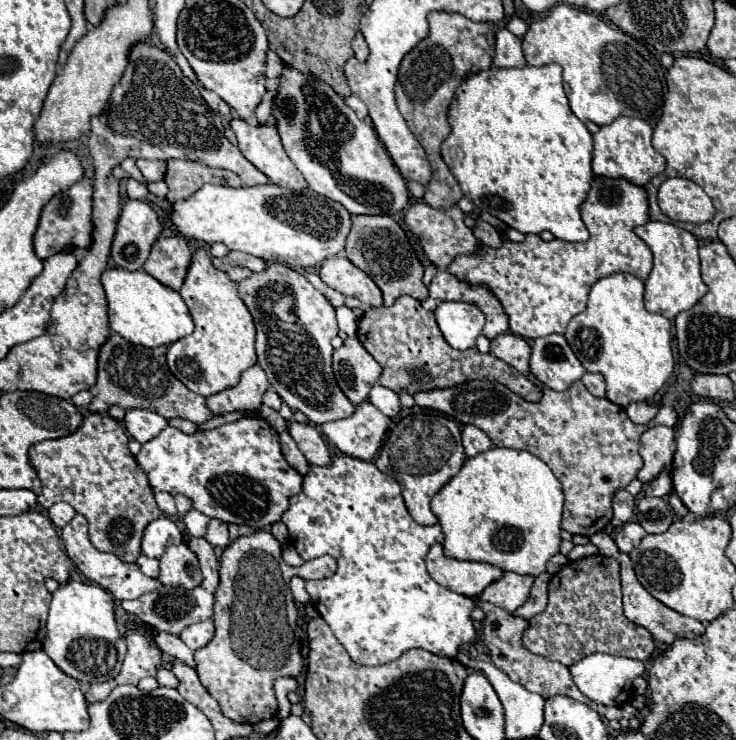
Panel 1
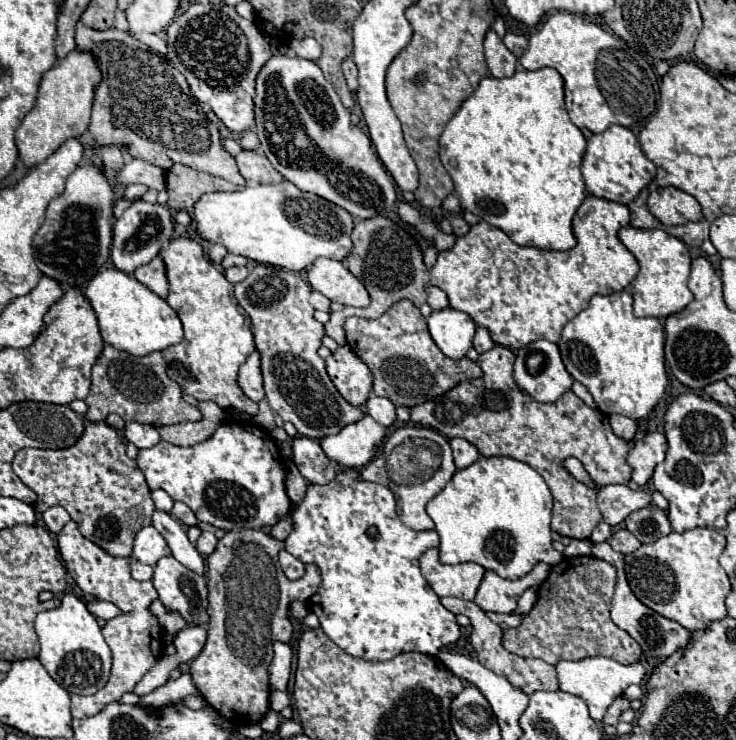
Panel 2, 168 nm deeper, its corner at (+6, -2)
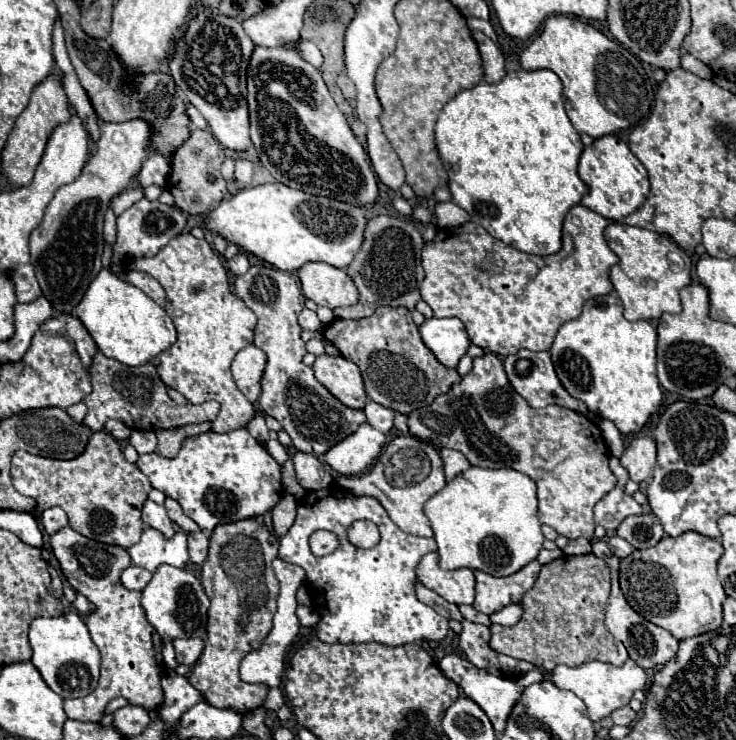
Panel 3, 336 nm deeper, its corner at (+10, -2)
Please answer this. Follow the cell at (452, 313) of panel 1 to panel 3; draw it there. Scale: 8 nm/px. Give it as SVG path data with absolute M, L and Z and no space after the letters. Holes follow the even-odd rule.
M430 318L430 320L424 320L424 324L420 326L420 336L422 336L424 344L430 348L430 352L438 358L438 362L444 364L446 368L456 368L458 360L466 354L466 350L470 346L470 338L466 334L466 328L462 326L462 322L458 318Z

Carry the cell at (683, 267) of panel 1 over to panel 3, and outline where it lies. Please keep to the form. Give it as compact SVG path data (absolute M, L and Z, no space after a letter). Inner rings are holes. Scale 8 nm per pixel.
M620 222L608 224L604 230L604 236L606 236L610 250L620 258L620 262L610 268L610 282L624 304L624 318L626 320L658 320L664 312L678 314L682 310L680 290L690 284L690 266L692 264L690 264L690 258L686 256L686 252L682 252L668 236L662 236L662 234L656 234L656 232L638 228L638 226L620 224Z

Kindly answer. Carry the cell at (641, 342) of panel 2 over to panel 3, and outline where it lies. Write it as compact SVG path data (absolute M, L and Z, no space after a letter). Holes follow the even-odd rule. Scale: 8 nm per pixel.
M616 292L586 300L582 314L558 328L554 344L550 348L550 356L558 380L562 382L566 392L582 400L588 410L596 412L602 420L614 422L620 434L638 432L646 424L646 420L660 408L662 390L656 378L656 330L646 320L628 322L622 316L622 302Z

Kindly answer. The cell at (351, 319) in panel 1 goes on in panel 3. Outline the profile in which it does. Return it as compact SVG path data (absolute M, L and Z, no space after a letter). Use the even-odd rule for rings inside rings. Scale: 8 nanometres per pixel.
M304 308L304 310L300 312L298 324L302 326L302 330L308 330L308 332L314 332L314 330L320 330L320 328L322 328L322 322L318 320L316 312L312 312L312 310L308 310L308 308Z

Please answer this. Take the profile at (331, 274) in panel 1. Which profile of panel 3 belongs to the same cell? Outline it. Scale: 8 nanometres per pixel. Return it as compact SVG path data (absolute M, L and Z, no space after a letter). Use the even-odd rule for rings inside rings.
M308 262L298 270L300 286L306 298L314 300L318 306L342 308L354 306L358 302L358 288L350 276L324 262Z

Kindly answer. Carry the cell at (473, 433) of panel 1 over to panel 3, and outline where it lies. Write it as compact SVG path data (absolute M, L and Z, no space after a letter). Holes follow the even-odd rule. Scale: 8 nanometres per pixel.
M444 448L440 450L440 458L444 462L444 474L446 474L446 480L450 482L454 476L458 476L460 472L468 470L470 468L470 462L458 452L458 450L450 450L450 448Z

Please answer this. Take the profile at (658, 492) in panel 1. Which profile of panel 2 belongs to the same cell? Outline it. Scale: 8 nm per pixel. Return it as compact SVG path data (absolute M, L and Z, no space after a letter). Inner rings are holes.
M602 486L598 488L598 508L612 528L626 520L626 516L638 508L652 504L648 490L630 490L628 486Z

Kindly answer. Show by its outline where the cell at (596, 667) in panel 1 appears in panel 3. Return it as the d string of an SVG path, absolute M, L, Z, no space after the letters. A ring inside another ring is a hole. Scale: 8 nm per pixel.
M626 660L624 666L612 666L606 662L586 662L578 668L570 666L556 666L550 674L550 680L564 690L574 692L588 708L588 716L592 722L600 722L604 716L610 716L616 708L628 706L636 690L644 690L646 686L646 672L634 662Z

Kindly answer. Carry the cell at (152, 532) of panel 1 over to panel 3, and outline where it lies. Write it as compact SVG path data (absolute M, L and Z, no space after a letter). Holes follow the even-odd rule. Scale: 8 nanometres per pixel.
M146 528L142 532L140 542L134 544L128 552L136 566L142 566L150 572L156 572L160 564L182 568L190 562L186 548L186 534L182 530L178 530L172 538L166 538L162 532Z

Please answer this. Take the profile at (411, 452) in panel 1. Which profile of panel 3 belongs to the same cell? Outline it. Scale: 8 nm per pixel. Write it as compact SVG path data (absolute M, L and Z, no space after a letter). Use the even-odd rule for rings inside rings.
M396 436L364 476L340 476L338 484L354 496L372 496L384 506L392 522L408 534L430 538L434 532L422 512L424 502L446 486L442 460L436 448L414 436Z

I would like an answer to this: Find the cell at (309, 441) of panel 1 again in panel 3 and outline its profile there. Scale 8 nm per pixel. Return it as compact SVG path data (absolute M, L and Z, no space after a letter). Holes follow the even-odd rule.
M296 452L292 462L296 466L296 478L304 490L316 492L316 490L328 488L332 484L332 474L326 472L320 458L316 458L312 454Z

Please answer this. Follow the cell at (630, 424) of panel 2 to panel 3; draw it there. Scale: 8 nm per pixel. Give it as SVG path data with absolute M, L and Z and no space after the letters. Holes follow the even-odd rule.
M602 420L600 422L600 430L602 430L604 442L606 442L610 454L616 456L616 458L620 458L622 452L624 452L624 444L622 444L622 434L618 432L618 428L610 420Z

